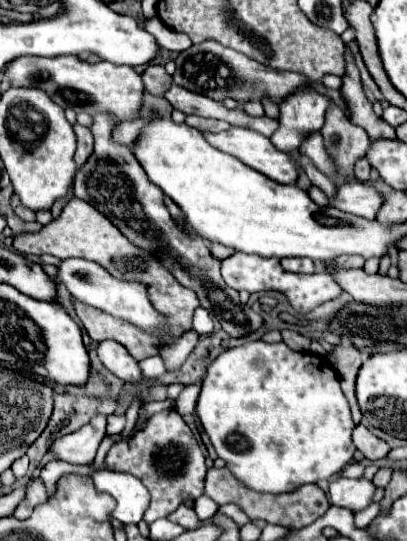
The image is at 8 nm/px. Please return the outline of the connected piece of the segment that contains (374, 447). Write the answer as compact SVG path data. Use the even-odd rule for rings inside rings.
M358 424L358 426L354 428L354 444L356 444L356 448L358 448L368 460L386 458L386 454L390 452L390 446L388 446L384 440L376 438L376 436L374 436L366 426L362 426L362 424Z

